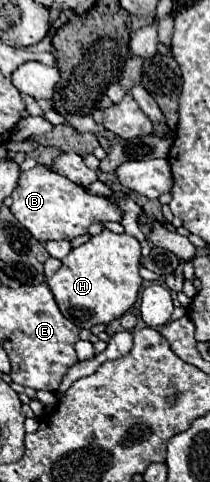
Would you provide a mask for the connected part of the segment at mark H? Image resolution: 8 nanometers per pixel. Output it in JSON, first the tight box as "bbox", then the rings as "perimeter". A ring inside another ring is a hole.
{"bbox":[48,228,142,328],"perimeter":[[[104,228],[100,234],[92,236],[86,244],[72,248],[68,256],[62,258],[60,270],[48,280],[50,292],[56,298],[56,304],[60,312],[72,320],[78,328],[92,328],[94,324],[108,324],[116,318],[120,318],[124,312],[128,312],[134,302],[138,300],[138,292],[142,288],[142,276],[138,274],[140,266],[140,242],[134,236],[128,234],[114,234],[108,228]]]}

